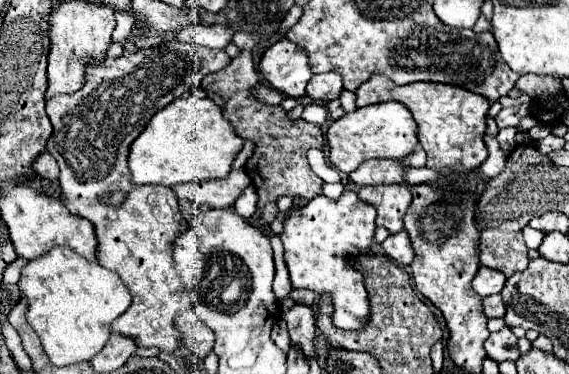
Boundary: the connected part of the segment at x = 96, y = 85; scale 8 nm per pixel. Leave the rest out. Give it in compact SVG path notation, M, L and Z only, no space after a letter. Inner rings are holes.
M176 39L164 41L158 47L140 49L136 53L120 55L116 59L90 59L86 63L86 83L80 91L72 95L54 95L46 99L46 113L52 121L54 133L46 143L48 153L58 161L60 167L60 189L64 205L70 213L88 219L94 225L98 239L98 263L114 273L126 283L132 293L132 305L124 315L114 319L112 331L134 337L140 347L158 347L162 351L174 351L182 345L180 331L174 327L174 315L182 311L188 303L188 295L182 287L182 281L174 269L172 245L180 235L180 207L174 191L162 185L134 185L128 171L128 153L132 141L144 131L146 123L162 107L172 103L176 97L182 97L192 87L200 85L202 77L220 71L230 63L230 57L218 49L196 47L180 43ZM122 191L126 197L120 205L106 205L106 199Z

